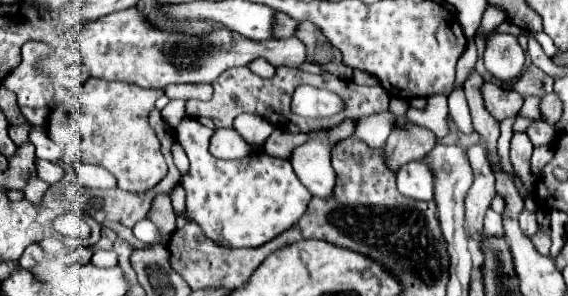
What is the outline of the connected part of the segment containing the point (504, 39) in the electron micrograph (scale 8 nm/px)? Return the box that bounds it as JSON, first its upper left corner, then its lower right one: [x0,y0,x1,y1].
[484,32,524,80]

